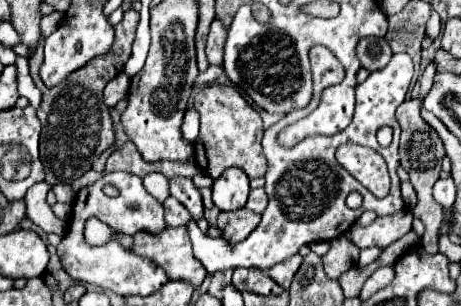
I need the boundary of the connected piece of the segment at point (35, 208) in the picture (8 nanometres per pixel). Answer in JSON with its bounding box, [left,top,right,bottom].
[25,181,67,237]

